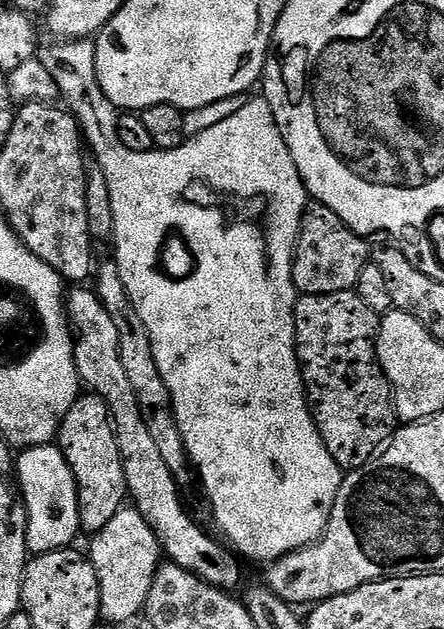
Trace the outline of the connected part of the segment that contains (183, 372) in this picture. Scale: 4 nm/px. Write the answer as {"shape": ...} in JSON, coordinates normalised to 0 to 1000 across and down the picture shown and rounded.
{"shape":[[[135,64],[124,70],[128,73],[108,73],[101,79],[97,75],[86,91],[104,114],[122,121],[133,154],[144,154],[142,167],[171,189],[196,231],[200,226],[209,242],[225,250],[218,251],[221,262],[230,267],[239,293],[248,299],[248,331],[257,343],[250,370],[250,377],[261,378],[257,415],[275,439],[275,452],[284,452],[284,471],[293,471],[293,483],[306,504],[333,529],[356,591],[365,591],[365,604],[387,633],[387,660],[396,663],[423,720],[423,733],[437,742],[439,752],[441,747],[450,752],[459,785],[477,803],[477,824],[486,828],[489,839],[505,847],[502,860],[543,889],[570,887],[577,893],[595,893],[592,897],[617,895],[646,881],[660,881],[664,874],[680,874],[721,860],[743,827],[752,795],[775,766],[766,739],[757,736],[752,725],[743,725],[721,684],[703,666],[703,649],[685,623],[685,593],[676,590],[676,579],[667,574],[667,517],[658,514],[658,502],[667,498],[671,463],[658,444],[658,407],[667,401],[676,351],[685,334],[698,324],[698,310],[662,261],[662,248],[653,248],[653,235],[644,235],[644,223],[635,223],[635,210],[626,210],[617,178],[592,153],[561,154],[550,169],[527,178],[527,184],[509,184],[509,191],[482,197],[482,203],[464,203],[464,210],[446,216],[423,219],[401,235],[293,242],[293,235],[284,235],[284,229],[266,223],[264,170],[255,169],[225,138],[216,113],[214,65]]]}

